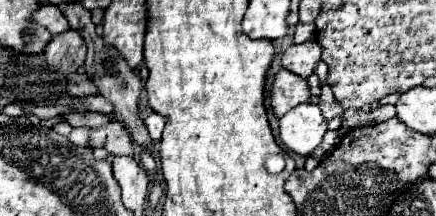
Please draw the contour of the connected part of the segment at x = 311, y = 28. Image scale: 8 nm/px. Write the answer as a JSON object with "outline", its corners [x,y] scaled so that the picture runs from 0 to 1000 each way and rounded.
{"outline":[[[688,102],[679,120],[679,148],[674,148],[674,194],[688,204],[697,185],[720,185],[720,167],[725,167],[725,120],[720,111],[693,111]]]}

